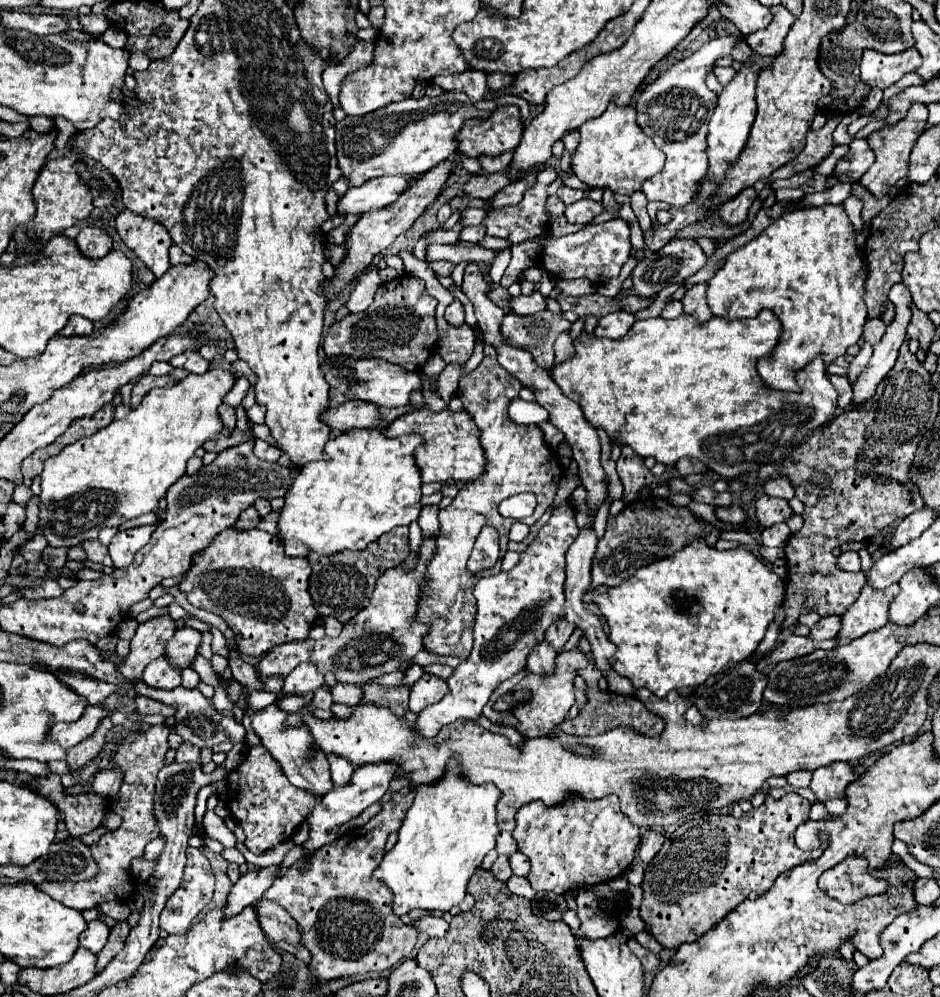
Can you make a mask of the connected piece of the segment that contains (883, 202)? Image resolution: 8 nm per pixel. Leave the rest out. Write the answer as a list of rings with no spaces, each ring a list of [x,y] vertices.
[[[853,183],[851,195],[853,195],[853,197],[859,197],[859,199],[863,201],[861,219],[863,219],[865,223],[869,223],[873,217],[877,217],[877,215],[889,205],[889,201],[891,201],[891,197],[881,197],[881,199],[873,197],[873,195],[871,195],[863,185],[859,185],[859,183]]]

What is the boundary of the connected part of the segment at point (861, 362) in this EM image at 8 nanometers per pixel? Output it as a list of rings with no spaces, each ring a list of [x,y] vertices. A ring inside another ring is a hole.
[[[865,341],[863,345],[861,345],[861,351],[853,357],[853,361],[851,361],[851,367],[849,367],[849,381],[853,383],[855,381],[855,377],[865,369],[865,365],[867,365],[867,361],[871,359],[871,353],[873,353],[873,347]]]

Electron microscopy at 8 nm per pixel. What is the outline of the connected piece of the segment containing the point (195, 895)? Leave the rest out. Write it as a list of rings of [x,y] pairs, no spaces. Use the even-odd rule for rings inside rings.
[[[188,846],[186,857],[183,883],[161,913],[161,929],[173,935],[187,933],[197,913],[211,901],[215,889],[211,865],[202,851]]]

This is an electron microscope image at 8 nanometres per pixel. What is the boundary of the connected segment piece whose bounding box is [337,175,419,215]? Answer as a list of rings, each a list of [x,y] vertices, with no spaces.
[[[389,175],[365,181],[361,187],[351,187],[337,205],[341,215],[369,213],[389,207],[419,175]]]

